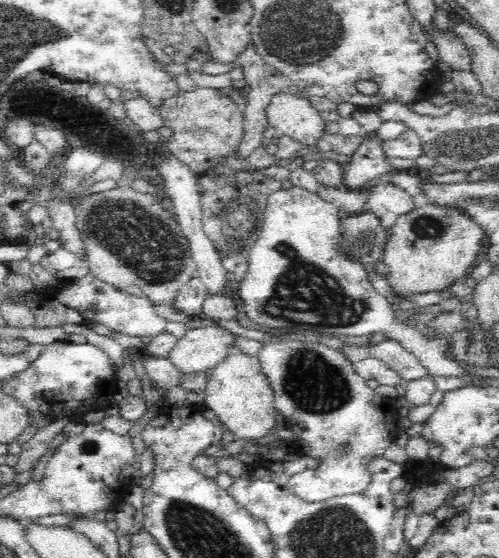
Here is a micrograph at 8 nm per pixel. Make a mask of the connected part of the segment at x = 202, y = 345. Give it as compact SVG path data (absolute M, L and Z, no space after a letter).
M206 326L189 330L170 350L168 359L182 369L195 374L212 370L228 358L228 350L236 346L234 334L226 326Z

